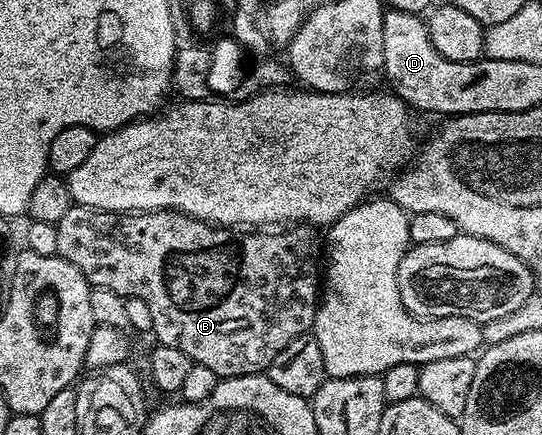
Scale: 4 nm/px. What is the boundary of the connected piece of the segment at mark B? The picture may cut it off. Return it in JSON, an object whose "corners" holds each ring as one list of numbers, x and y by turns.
{"corners":[[72,204,59,222,54,225,57,231,57,254,65,258,92,287,109,287,109,291,117,291,124,299,136,297,149,303,149,311,153,314,151,333,154,340,165,347,177,347,177,351,185,351,189,359,201,367,209,367,220,379,224,377,244,377,245,375,266,374,267,368,303,333,311,333,315,323,315,311,321,296,321,237,314,228,302,223,292,224,282,231,236,231,231,227,211,225,207,221,198,221,187,213,179,213,175,209,158,209,152,213,106,213,100,209,90,209,84,205]]}

